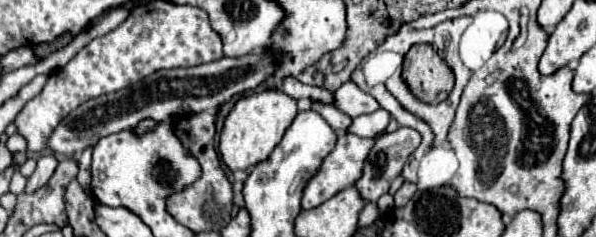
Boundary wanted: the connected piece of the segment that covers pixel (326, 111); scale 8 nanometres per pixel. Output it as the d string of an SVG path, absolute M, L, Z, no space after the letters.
M313 100L313 102L311 102L311 108L313 108L315 112L319 112L319 114L331 124L331 128L335 128L337 132L345 132L345 130L349 128L349 124L351 124L351 118L349 118L347 114L339 112L333 104L323 104L323 102Z

